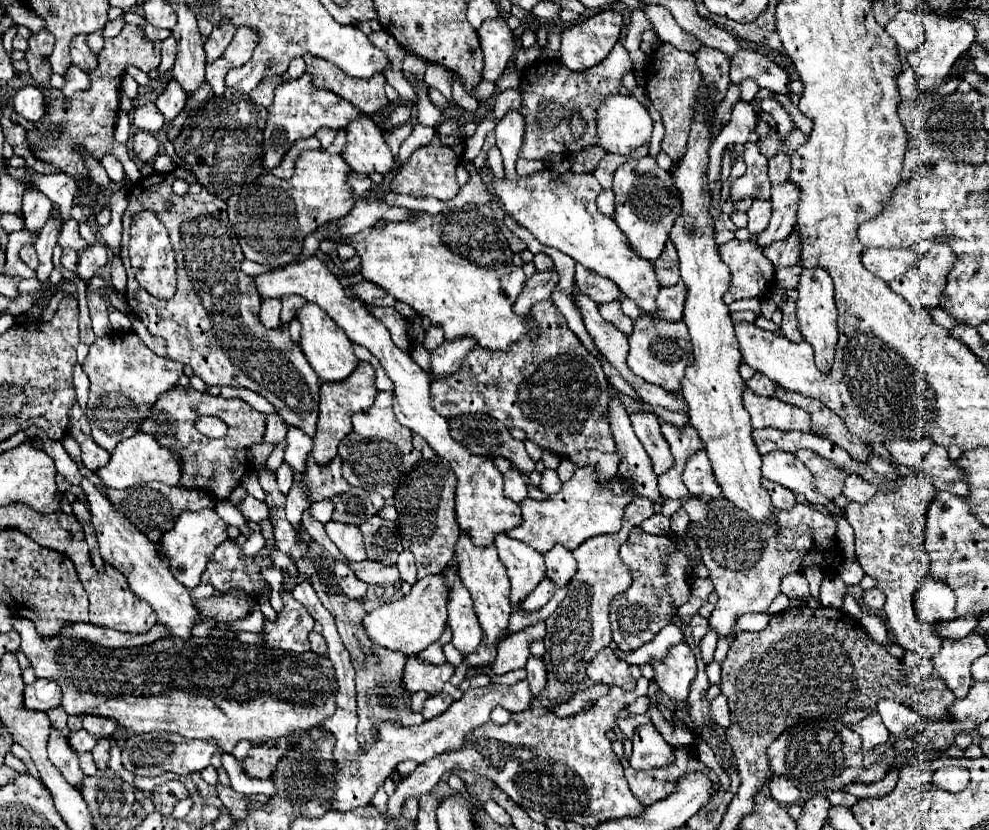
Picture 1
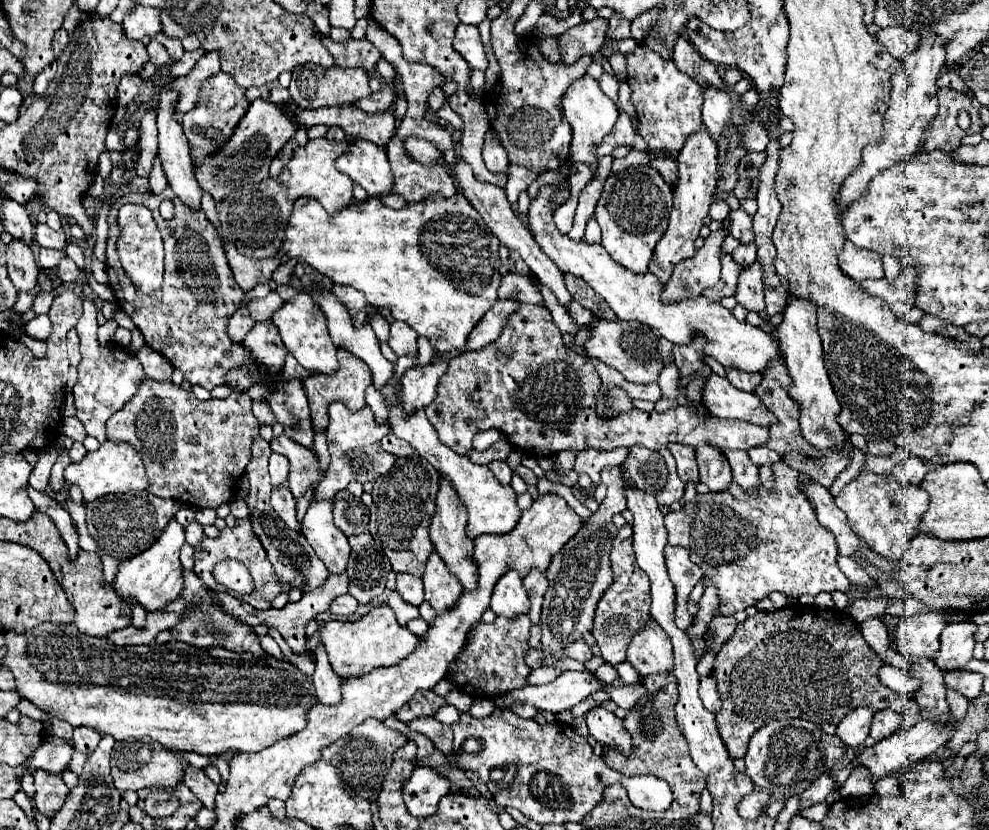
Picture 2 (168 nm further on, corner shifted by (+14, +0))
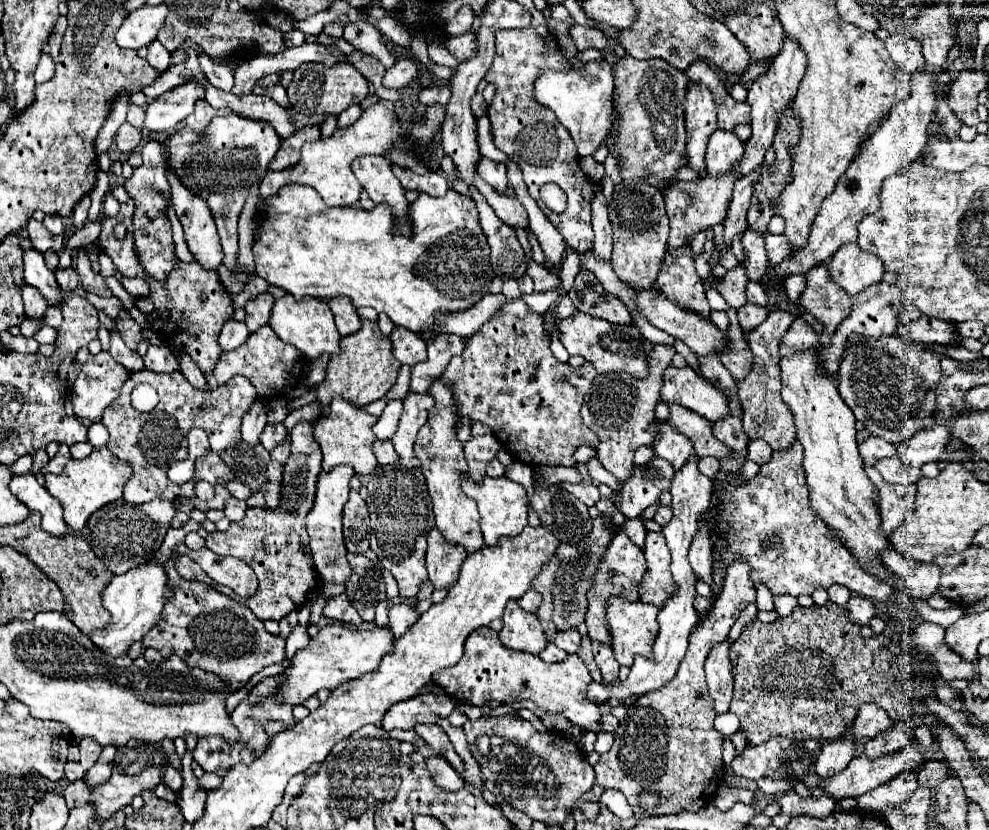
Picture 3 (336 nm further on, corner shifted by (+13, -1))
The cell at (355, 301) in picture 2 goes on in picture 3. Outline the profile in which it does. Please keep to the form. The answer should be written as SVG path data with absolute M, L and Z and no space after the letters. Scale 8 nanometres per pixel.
M346 296L330 298L328 306L334 312L334 320L336 320L340 336L354 334L360 328L360 318L358 318L358 312L356 312L356 308L354 308L350 298L346 298Z

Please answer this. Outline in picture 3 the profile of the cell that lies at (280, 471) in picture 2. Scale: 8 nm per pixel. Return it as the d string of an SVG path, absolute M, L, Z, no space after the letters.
M286 440L282 446L276 446L274 450L270 450L270 458L274 460L274 462L280 462L280 464L286 464L288 462L288 458L290 458L290 446L288 446L290 442Z

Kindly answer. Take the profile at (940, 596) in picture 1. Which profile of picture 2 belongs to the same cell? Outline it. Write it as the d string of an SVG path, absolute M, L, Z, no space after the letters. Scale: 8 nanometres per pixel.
M919 613L913 617L903 617L897 627L899 651L911 657L935 659L939 649L939 635L945 627L945 617L941 613Z

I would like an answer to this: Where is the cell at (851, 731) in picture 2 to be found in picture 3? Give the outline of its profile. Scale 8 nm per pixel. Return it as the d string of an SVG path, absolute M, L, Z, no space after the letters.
M862 704L850 730L852 730L854 740L864 740L864 738L874 738L876 734L880 734L882 730L886 730L890 726L892 726L892 720L880 706Z

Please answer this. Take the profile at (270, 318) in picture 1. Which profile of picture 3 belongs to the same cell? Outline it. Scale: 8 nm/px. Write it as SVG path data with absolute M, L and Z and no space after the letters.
M228 320L222 330L220 330L220 338L218 344L222 346L222 350L234 350L238 346L242 346L246 342L246 338L250 336L246 322L238 322L238 320Z

